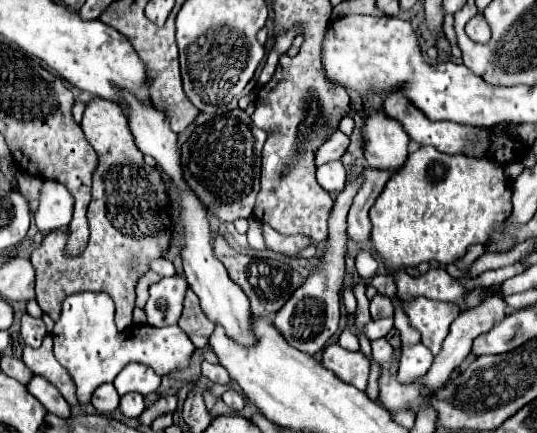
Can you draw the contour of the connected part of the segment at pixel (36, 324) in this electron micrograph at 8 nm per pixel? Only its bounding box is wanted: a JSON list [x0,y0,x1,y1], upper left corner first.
[21,313,47,347]

